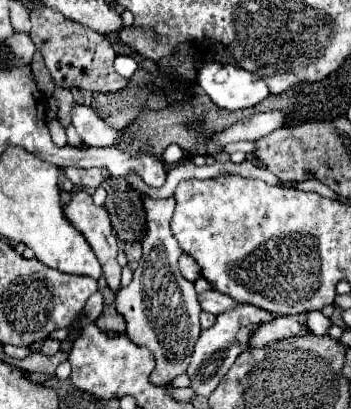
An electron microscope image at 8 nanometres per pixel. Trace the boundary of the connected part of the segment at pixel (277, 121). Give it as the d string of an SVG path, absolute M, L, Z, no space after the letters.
M281 110L257 114L257 116L251 116L251 118L237 122L229 130L217 134L215 142L217 144L229 144L229 142L237 142L237 140L257 140L257 138L263 138L269 132L283 128L283 126L287 126L287 116Z

